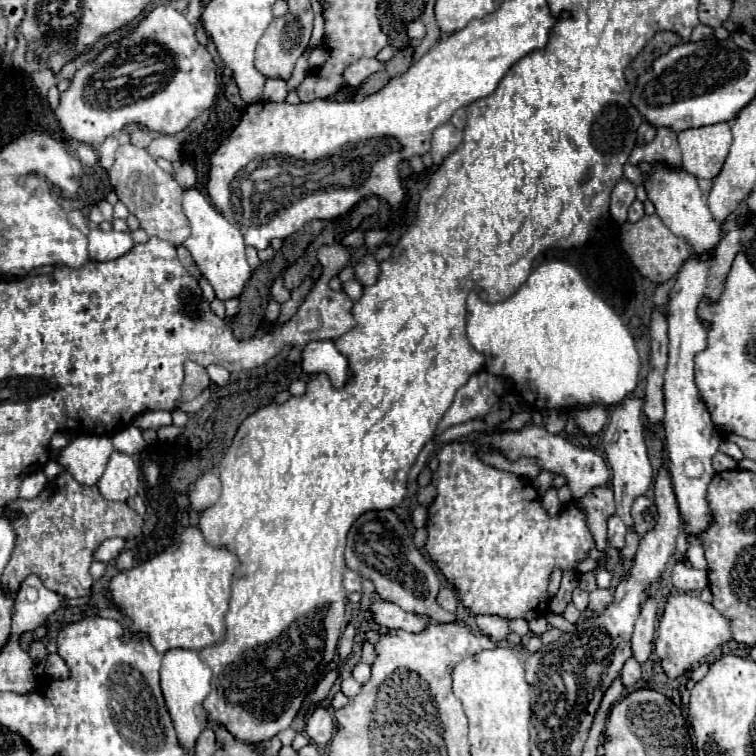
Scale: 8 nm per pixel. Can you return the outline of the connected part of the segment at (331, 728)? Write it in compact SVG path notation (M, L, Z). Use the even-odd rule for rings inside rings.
M318 707L306 721L306 733L314 743L330 743L336 731L334 715L326 707Z

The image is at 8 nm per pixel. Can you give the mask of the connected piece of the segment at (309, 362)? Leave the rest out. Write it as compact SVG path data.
M332 340L312 341L302 351L302 371L304 373L326 373L332 385L340 387L348 379L348 361L334 347Z

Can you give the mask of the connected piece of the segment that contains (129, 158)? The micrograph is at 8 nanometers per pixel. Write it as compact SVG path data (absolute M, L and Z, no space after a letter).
M132 143L120 145L108 175L112 187L118 193L118 199L130 209L148 235L156 235L164 241L170 241L172 245L182 245L182 241L190 235L190 223L182 213L182 187L170 173L158 167L146 149L138 149Z

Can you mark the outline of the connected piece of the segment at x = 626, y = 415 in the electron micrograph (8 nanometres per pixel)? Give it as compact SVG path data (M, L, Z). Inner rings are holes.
M628 397L620 405L616 405L610 415L610 423L604 433L604 439L602 439L608 465L612 467L612 489L614 489L614 497L616 497L616 509L618 509L616 515L622 517L622 521L630 529L634 527L632 517L630 517L630 507L640 495L644 495L648 491L648 487L652 483L652 465L646 455L644 425L640 419L642 405L644 405L644 399L640 399L640 397Z

